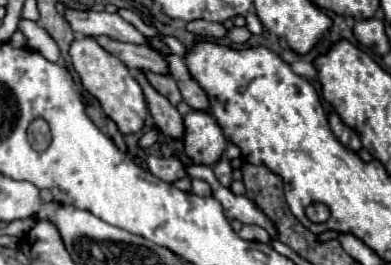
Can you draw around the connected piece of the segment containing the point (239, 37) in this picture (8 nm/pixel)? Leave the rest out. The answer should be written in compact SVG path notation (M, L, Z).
M233 27L233 29L229 31L229 37L231 37L231 41L233 41L235 45L243 45L243 43L249 41L251 33L249 33L247 27Z

